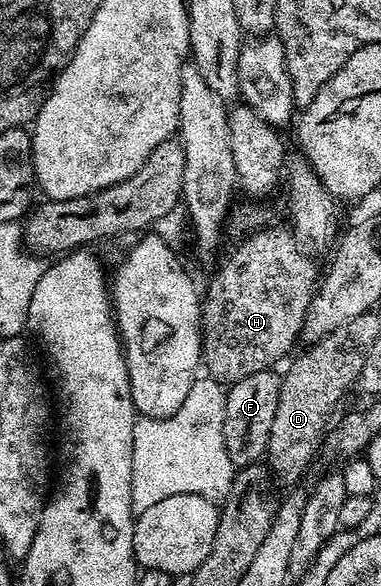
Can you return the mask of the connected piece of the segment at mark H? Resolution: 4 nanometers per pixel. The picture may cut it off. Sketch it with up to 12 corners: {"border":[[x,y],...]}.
{"border":[[288,226],[254,230],[201,300],[204,370],[276,368],[319,271]]}

